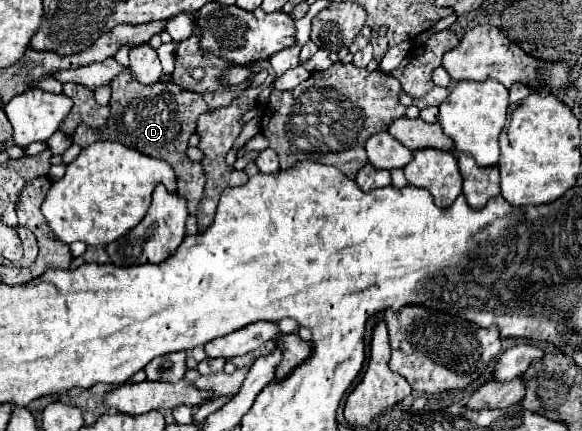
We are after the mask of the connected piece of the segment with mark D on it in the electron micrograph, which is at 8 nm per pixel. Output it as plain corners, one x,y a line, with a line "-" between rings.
122,70
112,82
112,98
110,98
110,116
106,120
106,126
102,130
94,130
88,124
80,124
76,128
76,134
72,140
76,140
78,146
88,148
92,142
98,140
110,140
110,142
120,142
128,148
134,148
146,156
166,160
178,178
178,194
188,200
188,212
196,214
196,206
202,198
204,190
204,168
200,162
192,162
186,154
188,150
188,140
196,130
196,118
198,114
210,110
210,108
222,108
234,102
238,96
236,92
206,92
206,94
196,94
188,90
180,90
178,94
172,96
172,84
168,82
158,82
152,86
144,86
136,82
130,76
130,70

